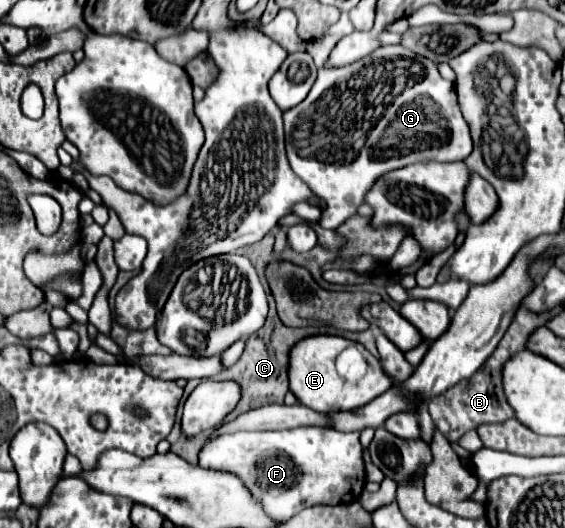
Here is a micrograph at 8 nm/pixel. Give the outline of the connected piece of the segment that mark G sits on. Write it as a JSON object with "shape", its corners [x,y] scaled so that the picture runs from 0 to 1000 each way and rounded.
{"shape":[[[713,85],[671,89],[653,108],[642,108],[635,119],[618,127],[568,127],[543,188],[504,210],[501,229],[515,320],[550,354],[550,362],[558,362],[561,373],[575,377],[579,396],[565,422],[584,436],[593,436],[616,413],[632,407],[632,396],[646,384],[650,362],[657,362],[657,354],[685,324],[731,309],[819,305],[837,286],[834,248],[812,210],[802,157],[777,142],[773,123],[763,112],[735,104]]]}

